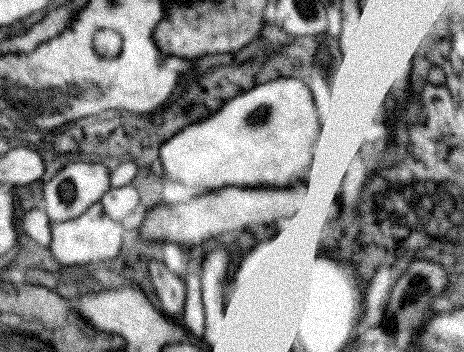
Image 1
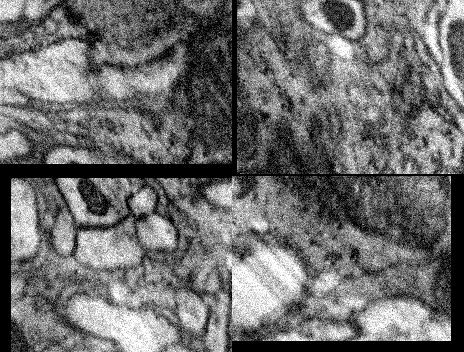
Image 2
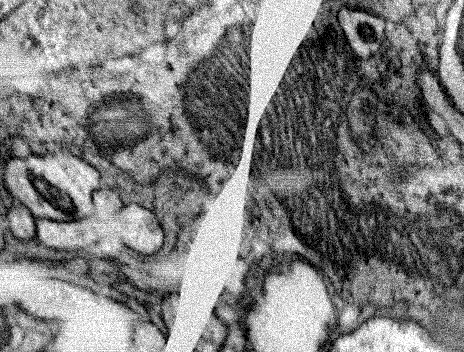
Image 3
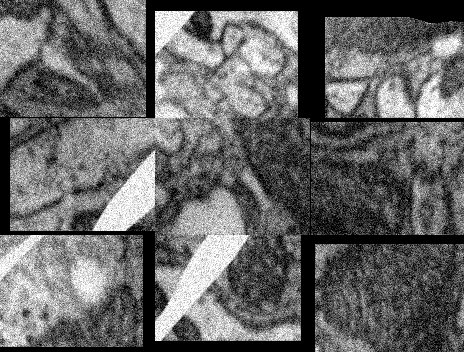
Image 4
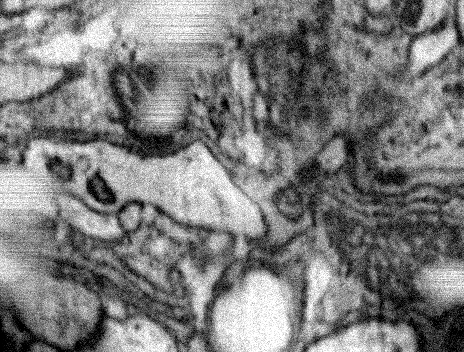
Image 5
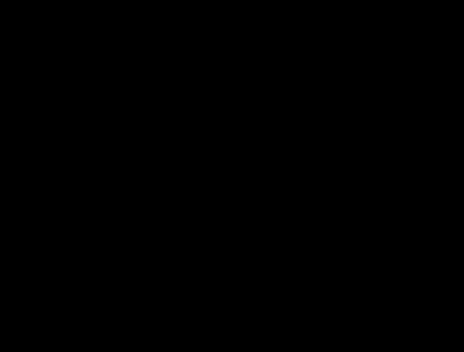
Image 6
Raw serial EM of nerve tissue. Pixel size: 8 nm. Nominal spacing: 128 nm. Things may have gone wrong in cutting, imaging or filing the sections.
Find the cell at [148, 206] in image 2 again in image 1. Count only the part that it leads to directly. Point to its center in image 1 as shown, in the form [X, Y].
[125, 174]

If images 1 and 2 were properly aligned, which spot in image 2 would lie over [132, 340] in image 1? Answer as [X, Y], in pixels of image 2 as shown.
[154, 350]

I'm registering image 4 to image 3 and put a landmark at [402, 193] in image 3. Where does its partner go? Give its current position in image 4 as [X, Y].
[355, 126]

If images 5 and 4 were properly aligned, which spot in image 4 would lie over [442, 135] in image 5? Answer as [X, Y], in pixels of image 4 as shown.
[85, 85]

